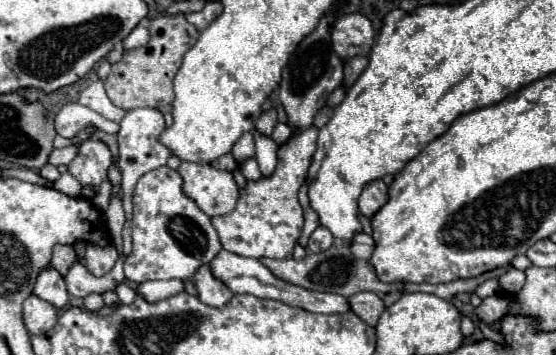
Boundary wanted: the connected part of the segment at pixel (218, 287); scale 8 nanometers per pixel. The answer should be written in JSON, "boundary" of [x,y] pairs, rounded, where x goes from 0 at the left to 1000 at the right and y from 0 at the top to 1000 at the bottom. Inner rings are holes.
{"boundary":[[[376,744],[362,749],[351,777],[347,777],[347,794],[354,806],[354,823],[358,823],[358,845],[372,862],[383,862],[383,868],[401,868],[408,862],[408,851],[419,839],[415,817],[408,817],[408,806],[401,794],[394,794],[390,783],[383,783],[383,772],[376,766]]]}

